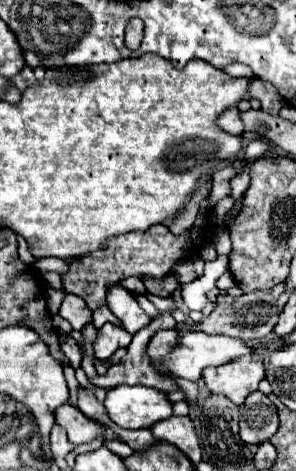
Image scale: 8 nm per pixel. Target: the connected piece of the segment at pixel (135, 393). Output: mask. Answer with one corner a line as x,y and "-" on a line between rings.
120,384
116,388
110,388
104,400
104,406
112,422
116,422
120,428
130,428
130,430
152,428
152,424
156,424
158,420
172,416
172,404
166,400
166,394
154,388
146,388
146,386

